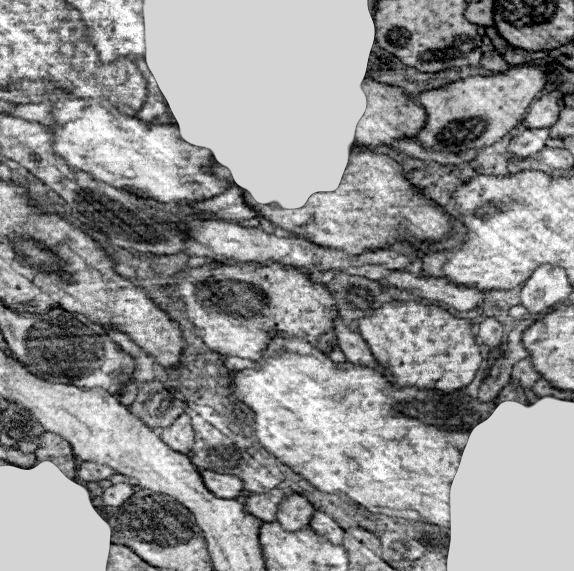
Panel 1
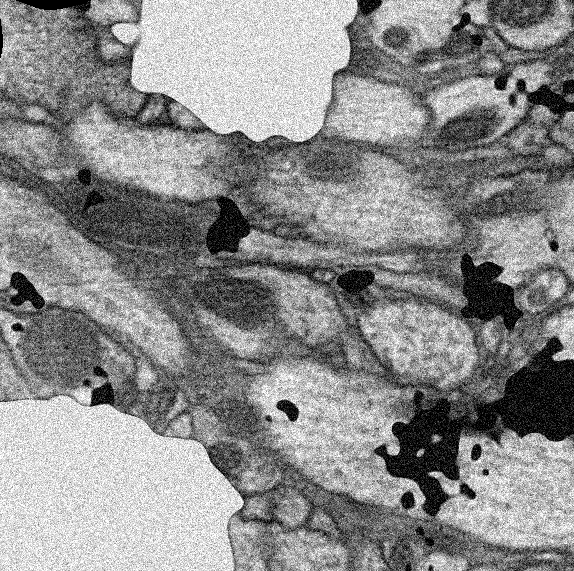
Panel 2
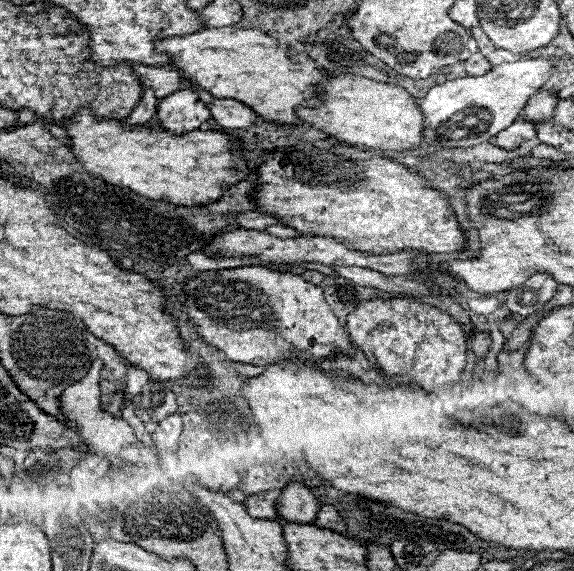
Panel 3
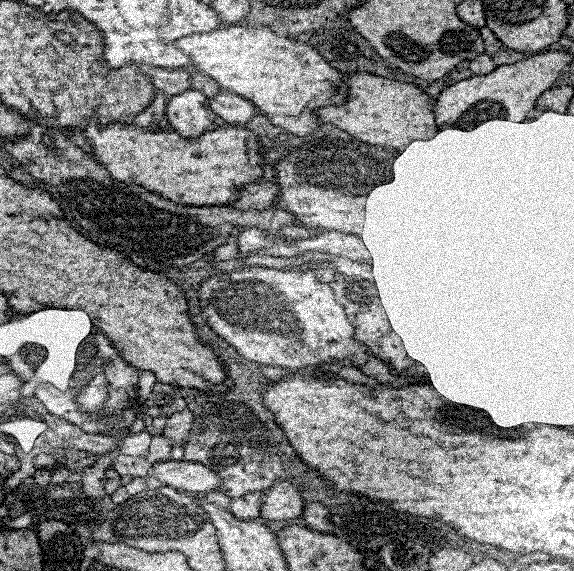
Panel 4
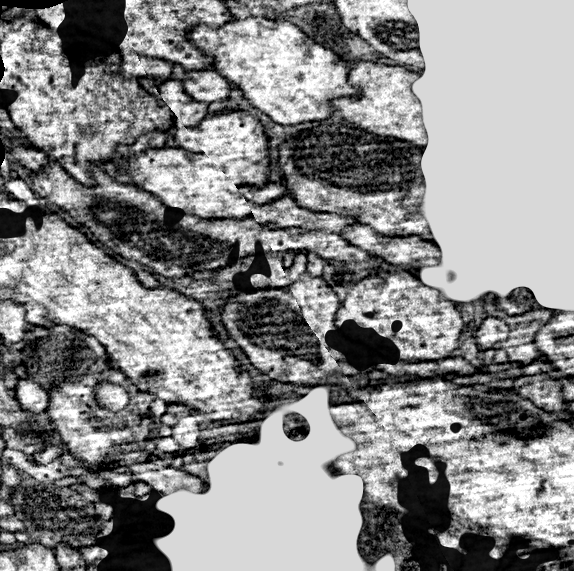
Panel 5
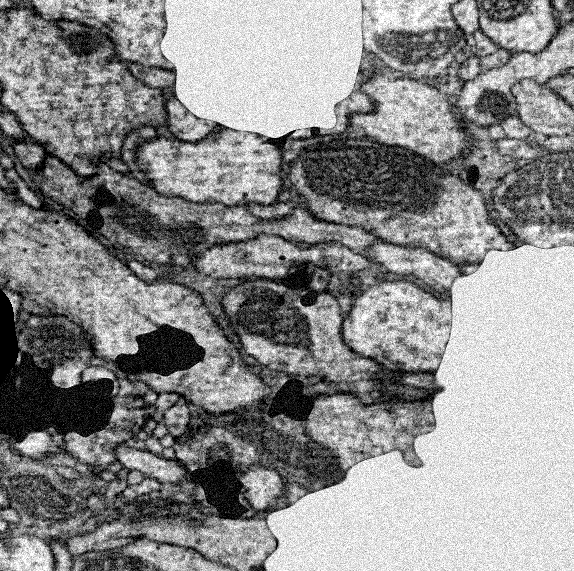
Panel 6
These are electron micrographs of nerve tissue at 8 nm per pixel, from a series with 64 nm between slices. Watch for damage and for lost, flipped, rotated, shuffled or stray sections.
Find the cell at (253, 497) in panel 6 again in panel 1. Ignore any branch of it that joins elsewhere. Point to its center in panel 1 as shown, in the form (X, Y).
(296, 512)

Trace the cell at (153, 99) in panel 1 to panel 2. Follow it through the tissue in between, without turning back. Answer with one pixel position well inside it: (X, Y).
(151, 112)

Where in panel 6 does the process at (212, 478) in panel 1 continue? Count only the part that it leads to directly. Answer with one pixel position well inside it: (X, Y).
(166, 472)

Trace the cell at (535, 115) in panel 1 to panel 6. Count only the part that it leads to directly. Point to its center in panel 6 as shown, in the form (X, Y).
(570, 87)

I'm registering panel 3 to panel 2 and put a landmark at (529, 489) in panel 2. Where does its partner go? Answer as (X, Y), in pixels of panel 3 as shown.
(539, 488)

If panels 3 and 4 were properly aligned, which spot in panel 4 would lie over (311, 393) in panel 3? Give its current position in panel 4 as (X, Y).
(321, 391)

